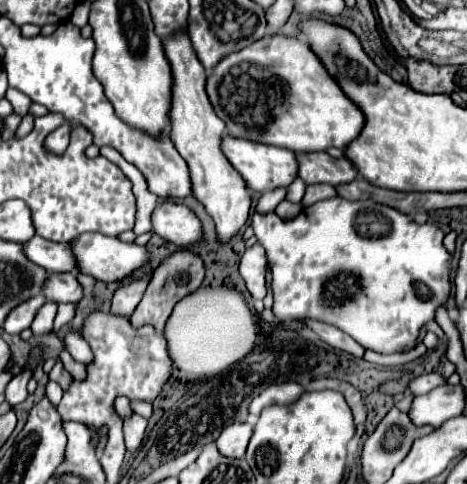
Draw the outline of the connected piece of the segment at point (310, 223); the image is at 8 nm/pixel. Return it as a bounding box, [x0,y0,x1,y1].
[252,196,450,352]

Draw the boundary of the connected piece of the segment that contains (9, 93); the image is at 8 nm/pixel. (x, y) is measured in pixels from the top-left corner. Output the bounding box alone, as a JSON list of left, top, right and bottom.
[4,90,30,116]

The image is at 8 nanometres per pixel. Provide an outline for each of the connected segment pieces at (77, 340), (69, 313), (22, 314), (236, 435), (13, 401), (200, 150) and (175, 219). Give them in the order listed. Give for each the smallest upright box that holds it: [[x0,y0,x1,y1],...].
[[62,330,92,364],[52,304,78,334],[4,296,46,334],[216,424,254,458],[6,368,32,408],[162,30,252,244],[152,202,202,248]]

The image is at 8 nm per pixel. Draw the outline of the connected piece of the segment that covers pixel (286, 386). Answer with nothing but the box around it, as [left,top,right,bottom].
[248,382,304,416]

